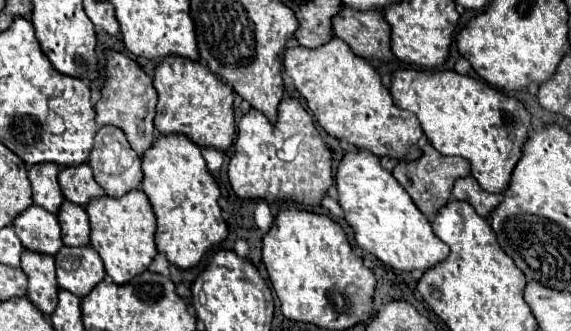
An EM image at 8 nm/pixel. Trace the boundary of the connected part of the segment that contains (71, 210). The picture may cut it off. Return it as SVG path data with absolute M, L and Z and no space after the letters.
M65 200L57 218L65 246L89 246L89 218L83 206Z

